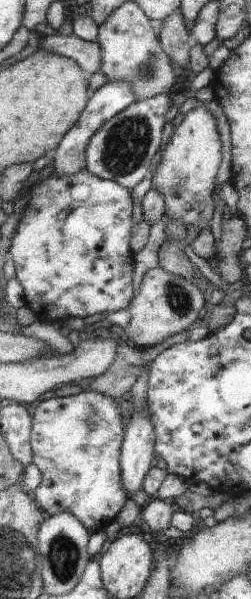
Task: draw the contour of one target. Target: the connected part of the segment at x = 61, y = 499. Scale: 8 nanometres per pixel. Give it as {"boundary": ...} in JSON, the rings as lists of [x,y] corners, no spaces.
{"boundary":[[[77,390],[69,397],[57,397],[42,401],[34,417],[34,432],[32,446],[34,463],[43,473],[43,481],[34,490],[37,501],[48,510],[52,516],[58,514],[74,514],[90,532],[103,530],[120,516],[131,500],[124,490],[123,483],[123,444],[127,428],[122,420],[122,402],[108,394],[87,391],[80,393]]]}

